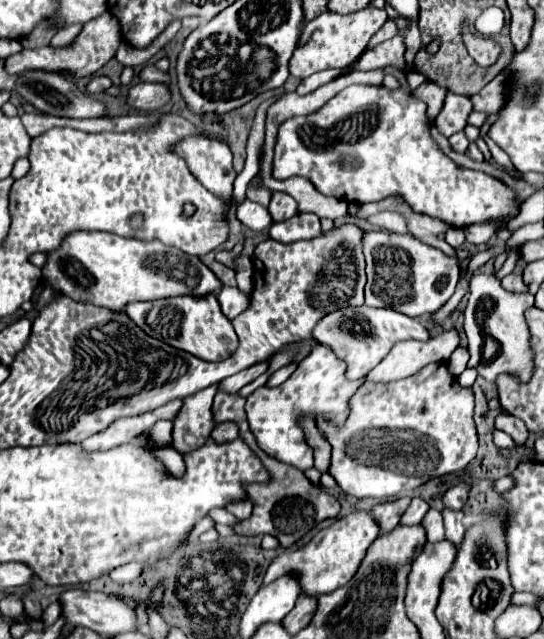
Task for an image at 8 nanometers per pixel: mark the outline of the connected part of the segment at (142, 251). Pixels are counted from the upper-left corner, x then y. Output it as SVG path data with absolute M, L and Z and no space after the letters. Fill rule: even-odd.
M99 231L71 233L59 251L49 251L43 277L55 291L71 299L111 311L123 311L123 307L133 301L155 301L179 295L205 297L209 293L219 293L223 287L199 257L185 255L159 241L145 243Z

